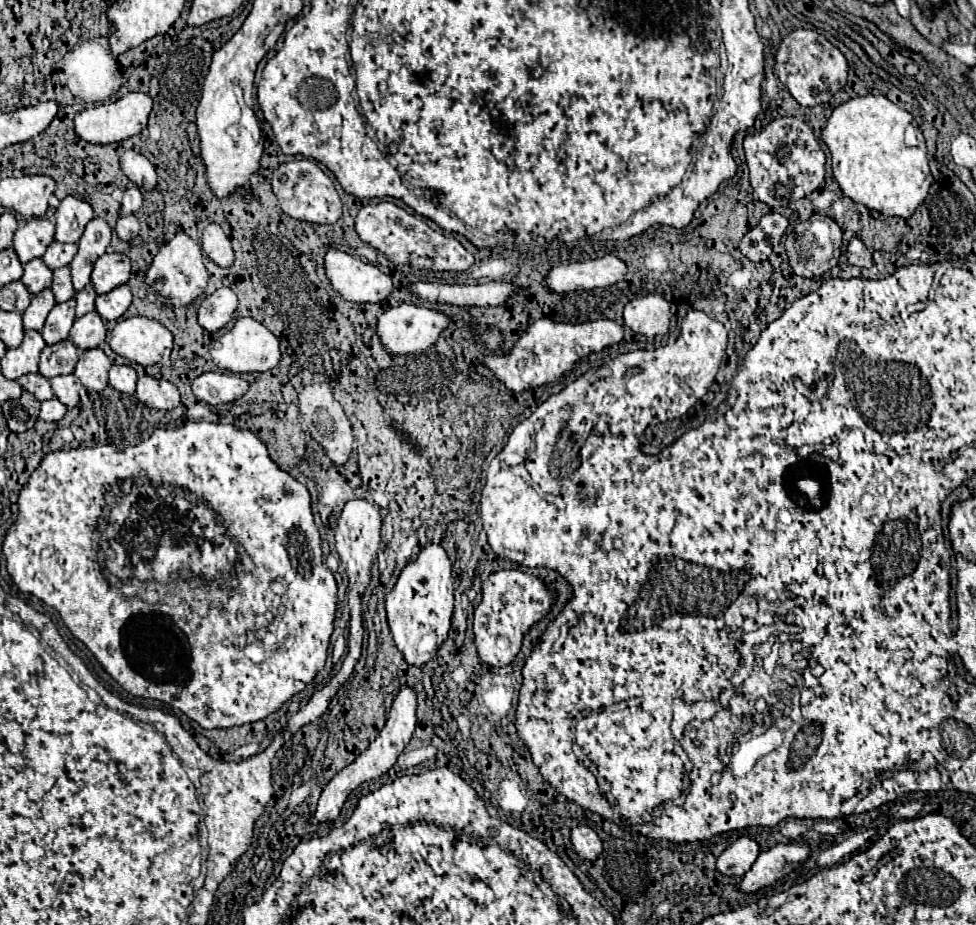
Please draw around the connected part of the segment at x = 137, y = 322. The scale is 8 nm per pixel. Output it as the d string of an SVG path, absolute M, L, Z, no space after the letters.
M124 318L116 324L110 338L110 348L142 366L162 362L170 356L174 336L166 326L152 318Z

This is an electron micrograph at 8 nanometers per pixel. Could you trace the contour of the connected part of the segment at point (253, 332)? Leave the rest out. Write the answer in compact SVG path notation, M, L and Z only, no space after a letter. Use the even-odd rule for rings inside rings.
M246 316L238 318L226 334L210 344L210 356L218 368L228 372L266 372L280 362L280 342L264 324Z

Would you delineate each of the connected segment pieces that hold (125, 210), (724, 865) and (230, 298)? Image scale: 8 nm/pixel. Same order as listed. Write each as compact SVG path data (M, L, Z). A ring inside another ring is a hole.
M130 184L126 190L124 190L124 198L122 198L122 210L120 214L122 216L128 216L128 214L134 214L136 210L140 210L144 204L144 196L140 192L138 186Z
M742 836L720 854L716 868L724 876L744 876L758 856L760 844L748 836Z
M218 288L214 294L202 300L198 308L198 324L208 332L216 332L232 320L236 306L236 294L230 288Z

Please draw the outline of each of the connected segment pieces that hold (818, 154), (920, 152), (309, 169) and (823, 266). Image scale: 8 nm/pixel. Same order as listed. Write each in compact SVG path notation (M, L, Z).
M782 116L772 120L760 134L746 136L744 154L754 200L768 206L788 206L790 202L812 194L824 182L824 152L812 128L800 118Z
M882 94L856 96L834 108L822 130L822 140L832 154L834 178L844 196L886 216L912 216L928 196L934 178L926 160L924 136L918 128L920 144L914 148L906 146L904 132L908 126L914 126L912 114L898 108Z
M292 160L280 164L272 176L272 190L280 202L280 208L296 220L312 224L334 224L342 214L342 202L332 180L312 160Z
M814 214L810 220L798 222L786 238L786 252L790 266L794 274L804 278L818 278L826 274L830 268L834 268L840 258L840 246L842 246L842 230L832 218L824 214Z

